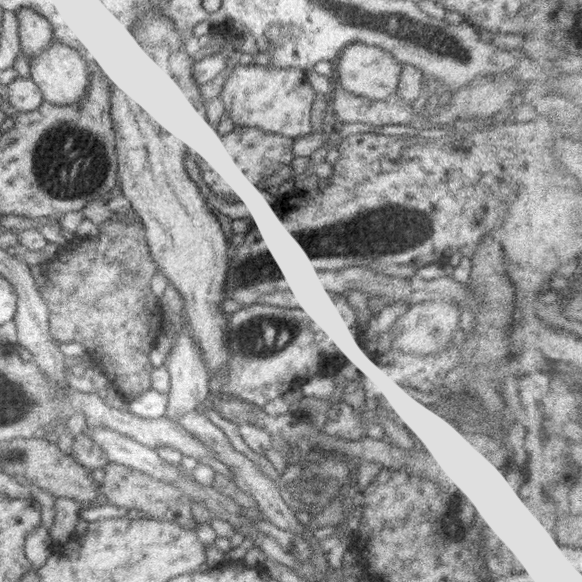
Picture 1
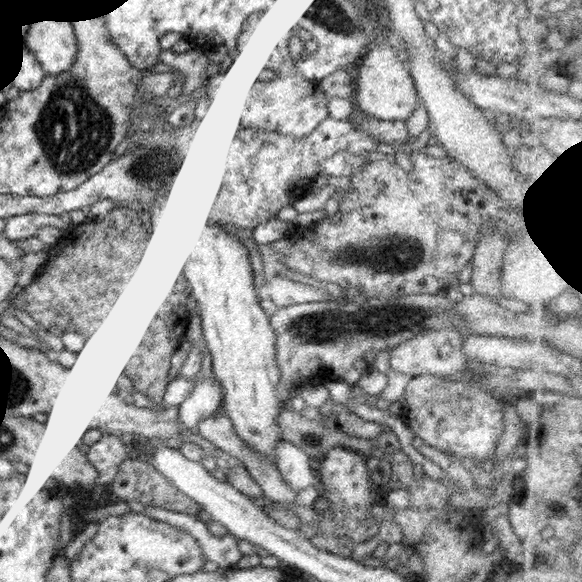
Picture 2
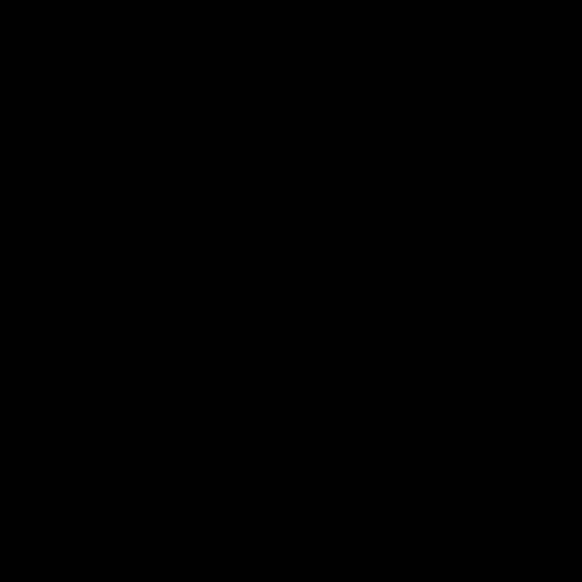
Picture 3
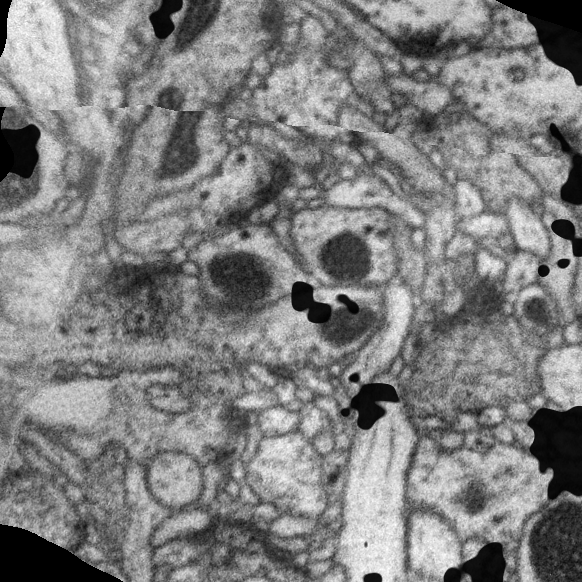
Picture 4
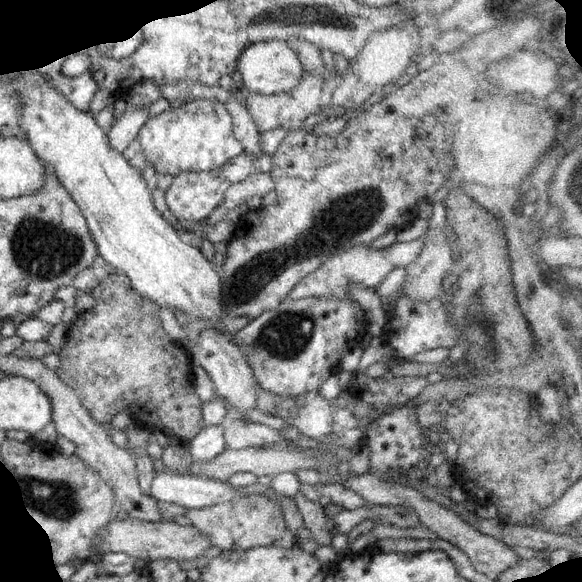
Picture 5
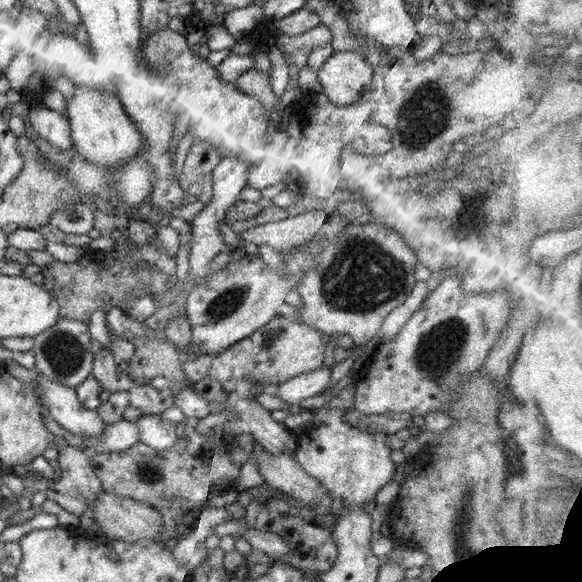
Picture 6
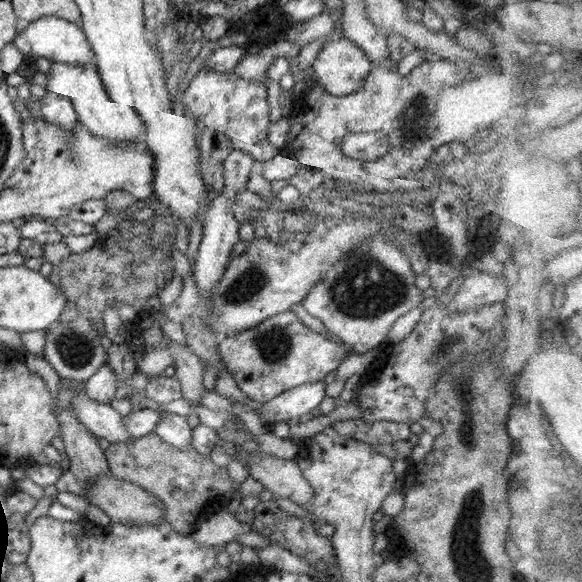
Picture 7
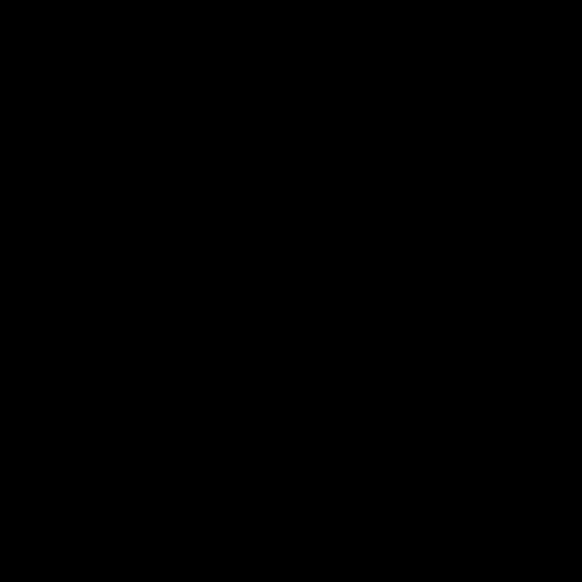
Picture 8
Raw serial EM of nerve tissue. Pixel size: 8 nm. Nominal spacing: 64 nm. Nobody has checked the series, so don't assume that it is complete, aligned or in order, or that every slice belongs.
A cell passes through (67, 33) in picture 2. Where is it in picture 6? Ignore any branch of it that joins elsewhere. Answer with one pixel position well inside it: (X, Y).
(102, 131)

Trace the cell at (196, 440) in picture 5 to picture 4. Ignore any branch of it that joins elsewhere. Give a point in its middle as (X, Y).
(488, 225)

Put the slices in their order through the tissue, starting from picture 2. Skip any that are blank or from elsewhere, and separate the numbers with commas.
2, 1, 5, 4, 7, 6

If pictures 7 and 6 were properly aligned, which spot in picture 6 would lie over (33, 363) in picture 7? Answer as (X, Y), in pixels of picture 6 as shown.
(22, 371)

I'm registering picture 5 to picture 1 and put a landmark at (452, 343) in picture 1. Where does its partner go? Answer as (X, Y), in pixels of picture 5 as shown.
(455, 287)

